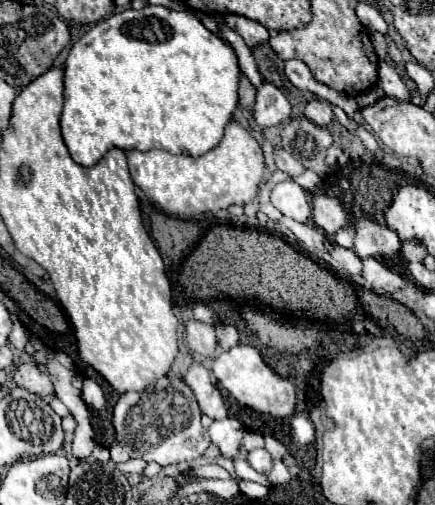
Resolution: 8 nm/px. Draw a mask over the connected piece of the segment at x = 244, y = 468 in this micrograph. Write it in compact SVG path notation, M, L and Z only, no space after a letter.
M240 458L234 460L234 474L236 474L236 478L240 478L240 480L252 480L252 482L258 482L258 484L268 486L266 478L264 478L262 474L258 474L246 460L240 460Z

